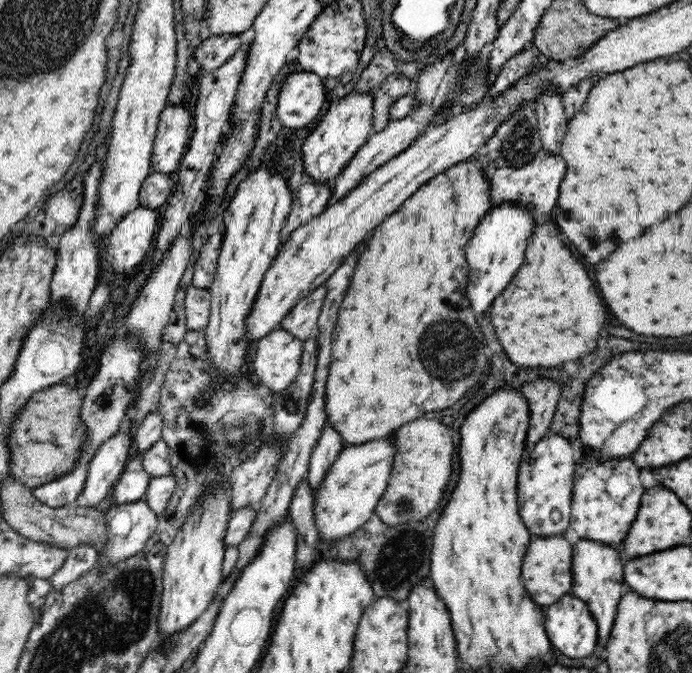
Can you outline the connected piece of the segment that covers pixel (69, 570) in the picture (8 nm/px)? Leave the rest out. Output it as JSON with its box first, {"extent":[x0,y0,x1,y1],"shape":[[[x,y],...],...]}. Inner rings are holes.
{"extent":[49,544,99,590],"shape":[[[80,544],[69,550],[64,564],[49,579],[53,590],[62,590],[66,584],[96,569],[98,557],[99,553],[91,544]]]}

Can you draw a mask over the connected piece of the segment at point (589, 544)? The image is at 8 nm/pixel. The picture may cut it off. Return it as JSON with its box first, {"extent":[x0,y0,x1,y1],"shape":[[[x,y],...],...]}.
{"extent":[570,538,624,648],"shape":[[[580,538],[572,546],[572,588],[570,594],[583,600],[590,609],[598,627],[598,643],[600,648],[606,647],[610,639],[610,630],[614,626],[616,618],[616,608],[622,590],[624,590],[624,575],[622,562],[620,562],[620,553],[601,542],[595,540],[584,540]]]}

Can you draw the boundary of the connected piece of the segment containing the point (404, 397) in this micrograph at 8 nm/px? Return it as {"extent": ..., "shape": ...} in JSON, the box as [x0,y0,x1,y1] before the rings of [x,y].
{"extent":[325,158,493,447],"shape":[[[472,158],[462,160],[462,162],[458,162],[458,164],[431,178],[428,183],[422,185],[409,199],[406,199],[396,212],[386,216],[371,232],[366,245],[361,248],[358,264],[354,268],[348,292],[346,292],[346,296],[342,300],[342,306],[340,306],[340,312],[338,312],[338,318],[336,318],[335,331],[332,336],[332,356],[325,393],[326,424],[332,425],[332,429],[343,438],[343,443],[346,447],[349,445],[361,445],[365,441],[390,437],[394,430],[398,430],[402,426],[413,422],[416,418],[424,416],[424,412],[450,408],[452,404],[456,404],[480,380],[480,376],[488,368],[488,358],[482,352],[484,344],[486,344],[484,342],[484,334],[482,334],[482,330],[478,326],[476,314],[472,312],[472,306],[470,306],[468,298],[464,298],[464,288],[460,288],[460,282],[454,278],[456,270],[466,270],[468,272],[464,248],[473,235],[480,219],[493,207],[490,196],[491,179],[488,177],[488,173],[476,164],[477,162]]]}

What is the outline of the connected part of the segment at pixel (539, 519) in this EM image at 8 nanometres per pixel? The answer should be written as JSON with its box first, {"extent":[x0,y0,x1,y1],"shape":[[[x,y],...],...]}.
{"extent":[517,433,576,538],"shape":[[[554,433],[539,440],[529,452],[528,458],[520,463],[517,488],[519,513],[533,538],[562,535],[568,528],[571,519],[574,470],[576,461],[571,441]]]}

